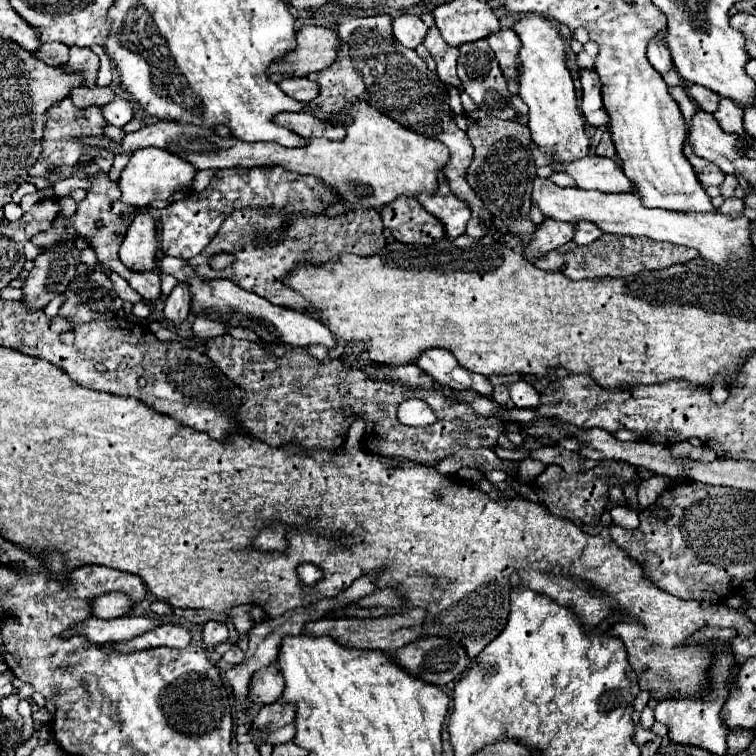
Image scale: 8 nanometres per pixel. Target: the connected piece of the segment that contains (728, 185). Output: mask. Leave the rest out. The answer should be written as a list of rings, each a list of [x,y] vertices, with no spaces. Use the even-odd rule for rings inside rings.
[[[725,176],[723,183],[719,186],[722,196],[725,198],[735,196],[738,180],[734,176]]]

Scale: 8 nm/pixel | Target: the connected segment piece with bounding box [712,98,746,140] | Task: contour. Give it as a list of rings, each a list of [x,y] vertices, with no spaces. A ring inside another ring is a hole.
[[[722,98],[720,104],[718,104],[718,110],[712,114],[716,118],[716,122],[720,124],[720,128],[724,132],[732,132],[732,134],[738,134],[746,140],[746,132],[742,128],[742,110],[738,108],[736,102],[732,102],[730,98]]]

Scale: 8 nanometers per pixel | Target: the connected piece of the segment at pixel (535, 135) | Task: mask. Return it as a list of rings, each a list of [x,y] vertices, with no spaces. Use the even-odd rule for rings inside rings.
[[[528,14],[514,22],[514,32],[518,34],[522,46],[518,50],[518,96],[530,108],[528,128],[532,140],[542,152],[550,150],[554,162],[572,162],[588,154],[590,140],[584,134],[584,116],[580,116],[578,98],[574,90],[574,80],[566,66],[566,46],[556,24],[548,18]]]

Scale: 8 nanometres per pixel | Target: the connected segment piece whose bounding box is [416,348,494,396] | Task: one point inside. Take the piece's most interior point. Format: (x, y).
(440, 364)

